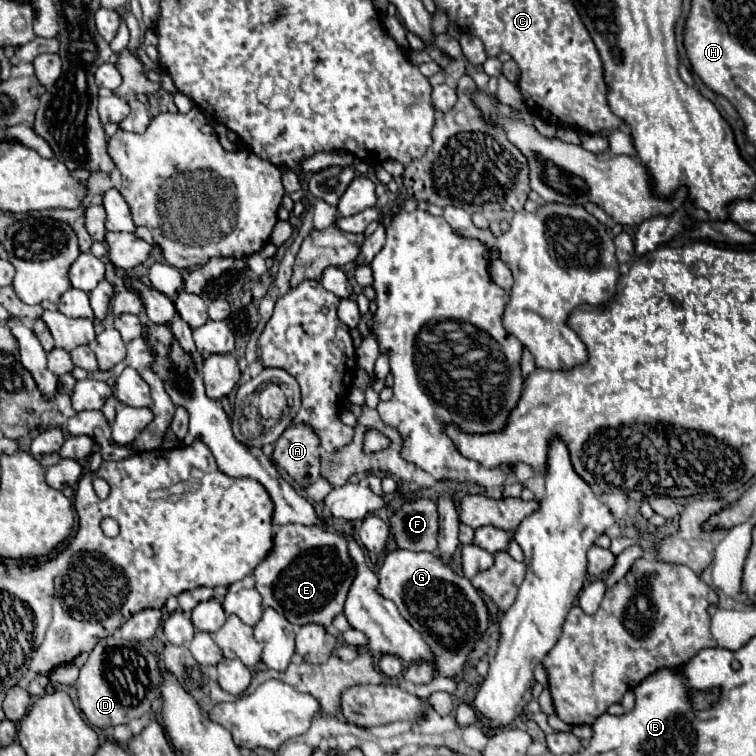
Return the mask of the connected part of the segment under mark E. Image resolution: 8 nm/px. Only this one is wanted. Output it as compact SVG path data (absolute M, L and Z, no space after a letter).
M286 524L274 532L274 548L254 570L262 606L270 606L294 626L318 624L328 628L342 614L346 594L356 578L356 564L348 554L348 540L326 526Z

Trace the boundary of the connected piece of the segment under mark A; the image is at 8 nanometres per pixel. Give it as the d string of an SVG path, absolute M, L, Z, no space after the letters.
M292 424L284 430L284 434L274 444L272 460L284 468L290 478L294 478L300 486L310 486L320 478L320 454L318 454L316 436L308 432L308 428L300 428L300 424Z

